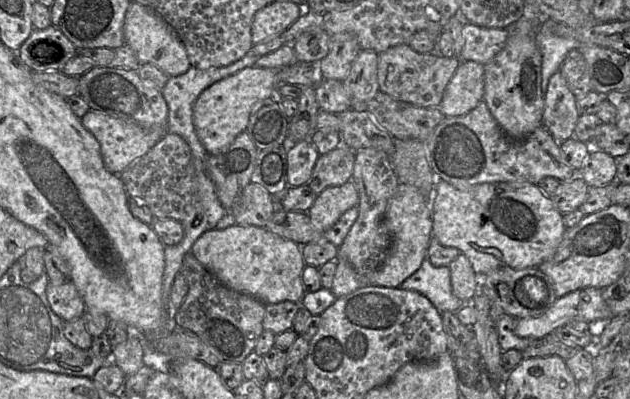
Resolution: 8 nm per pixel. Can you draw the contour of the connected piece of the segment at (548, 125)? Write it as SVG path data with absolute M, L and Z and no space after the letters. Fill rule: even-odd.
M559 70L549 80L545 95L543 125L558 143L562 143L574 135L580 115L576 97Z

